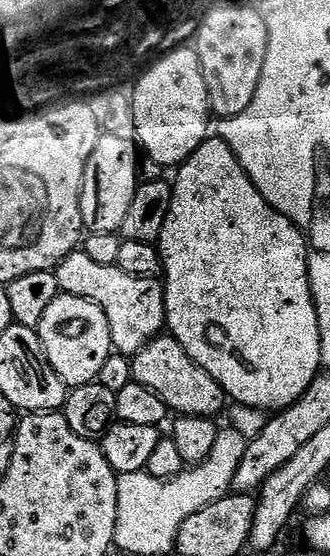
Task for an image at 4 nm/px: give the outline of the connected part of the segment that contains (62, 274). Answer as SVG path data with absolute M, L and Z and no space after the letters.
M83 250L72 252L57 265L57 281L66 296L78 296L95 301L107 314L107 326L111 330L113 347L122 356L130 358L139 350L162 335L165 323L165 290L161 280L131 278L116 266L99 266L99 262L87 258Z

